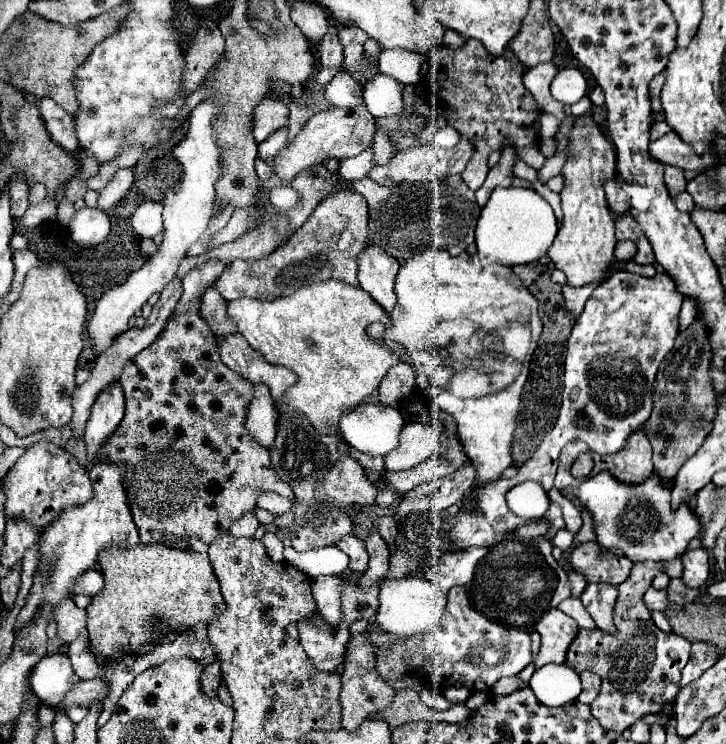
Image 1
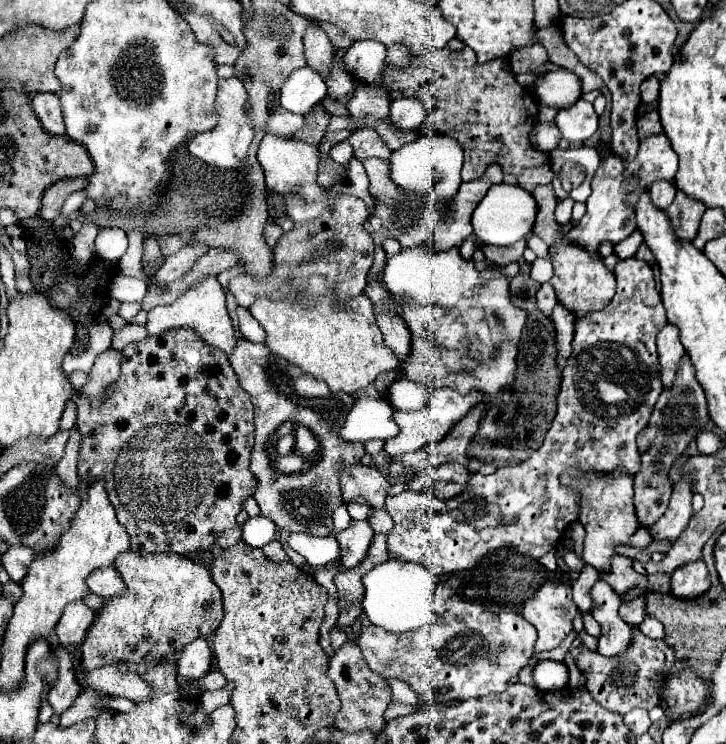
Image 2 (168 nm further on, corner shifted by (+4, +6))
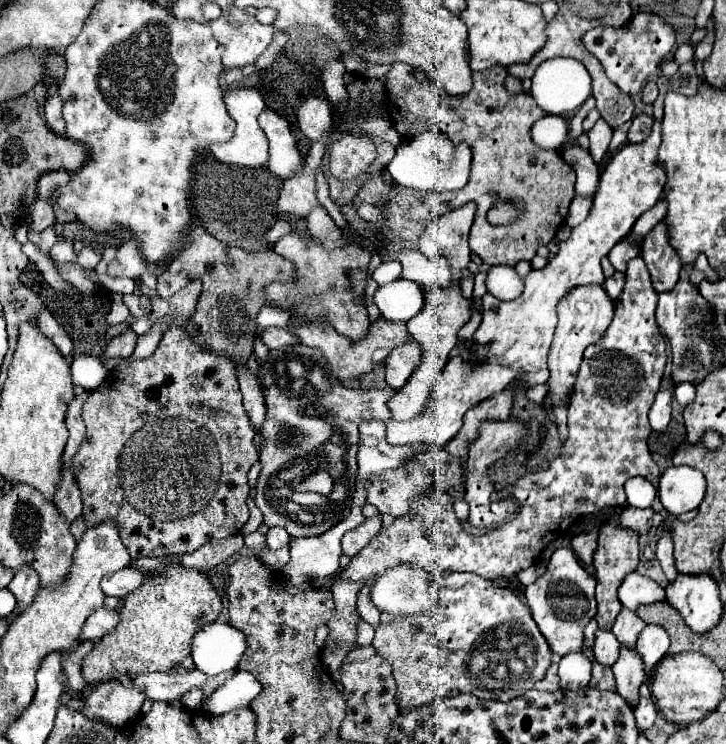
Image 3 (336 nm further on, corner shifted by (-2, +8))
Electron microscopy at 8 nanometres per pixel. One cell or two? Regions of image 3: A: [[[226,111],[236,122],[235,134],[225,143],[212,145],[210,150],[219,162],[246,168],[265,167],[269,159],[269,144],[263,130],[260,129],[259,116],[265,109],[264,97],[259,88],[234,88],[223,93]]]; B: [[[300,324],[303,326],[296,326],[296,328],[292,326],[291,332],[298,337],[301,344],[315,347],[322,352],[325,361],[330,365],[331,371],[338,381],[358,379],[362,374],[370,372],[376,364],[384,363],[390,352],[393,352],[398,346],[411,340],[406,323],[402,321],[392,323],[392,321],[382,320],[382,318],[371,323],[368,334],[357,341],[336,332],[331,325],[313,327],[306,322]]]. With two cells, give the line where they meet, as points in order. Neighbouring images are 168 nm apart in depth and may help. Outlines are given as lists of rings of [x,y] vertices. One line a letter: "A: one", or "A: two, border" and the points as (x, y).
A: one
B: one

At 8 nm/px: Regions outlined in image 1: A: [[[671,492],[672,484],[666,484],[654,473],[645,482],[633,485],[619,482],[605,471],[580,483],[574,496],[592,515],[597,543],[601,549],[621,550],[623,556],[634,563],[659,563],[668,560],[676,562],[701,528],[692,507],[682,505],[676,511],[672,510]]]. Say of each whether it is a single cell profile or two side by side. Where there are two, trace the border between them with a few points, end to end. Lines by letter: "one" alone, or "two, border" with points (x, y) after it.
A: one

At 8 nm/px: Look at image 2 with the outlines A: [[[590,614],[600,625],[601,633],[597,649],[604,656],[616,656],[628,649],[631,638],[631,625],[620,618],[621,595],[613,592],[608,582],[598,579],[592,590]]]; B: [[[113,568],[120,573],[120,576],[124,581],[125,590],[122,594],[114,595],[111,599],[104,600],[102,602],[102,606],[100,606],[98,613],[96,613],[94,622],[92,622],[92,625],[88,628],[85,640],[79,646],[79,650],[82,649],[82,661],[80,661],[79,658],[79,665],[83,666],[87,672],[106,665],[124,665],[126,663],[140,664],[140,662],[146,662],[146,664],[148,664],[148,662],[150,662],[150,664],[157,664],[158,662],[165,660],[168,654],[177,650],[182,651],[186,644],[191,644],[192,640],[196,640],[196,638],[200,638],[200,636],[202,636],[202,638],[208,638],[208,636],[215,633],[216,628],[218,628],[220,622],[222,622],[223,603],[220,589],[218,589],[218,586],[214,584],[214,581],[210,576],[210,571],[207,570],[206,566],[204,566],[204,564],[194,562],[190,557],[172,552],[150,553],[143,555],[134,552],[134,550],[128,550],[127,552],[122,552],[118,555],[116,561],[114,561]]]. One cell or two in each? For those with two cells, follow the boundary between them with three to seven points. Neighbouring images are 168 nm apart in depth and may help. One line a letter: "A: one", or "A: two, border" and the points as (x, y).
A: one
B: one

